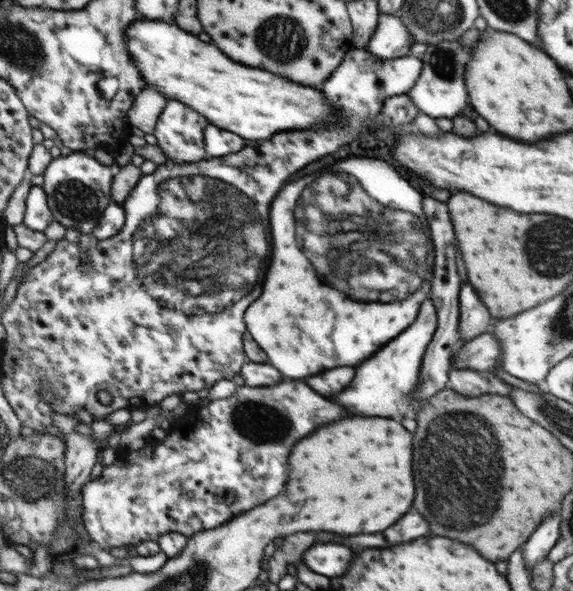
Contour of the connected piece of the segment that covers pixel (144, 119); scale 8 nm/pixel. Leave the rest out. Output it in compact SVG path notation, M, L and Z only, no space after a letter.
M146 86L127 112L129 123L145 134L153 134L156 123L168 101L169 99L160 90Z

